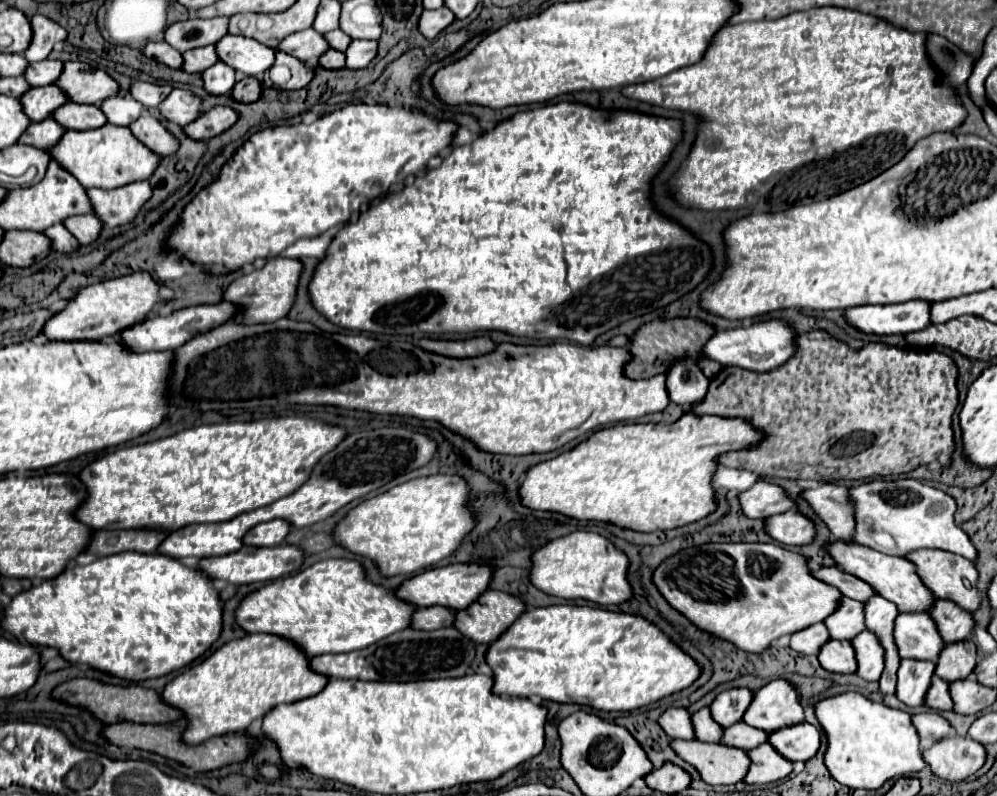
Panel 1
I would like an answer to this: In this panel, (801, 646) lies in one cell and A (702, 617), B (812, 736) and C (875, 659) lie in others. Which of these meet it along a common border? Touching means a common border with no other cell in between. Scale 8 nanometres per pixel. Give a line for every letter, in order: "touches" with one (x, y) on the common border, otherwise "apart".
A: touches (808, 626)
B: apart
C: apart

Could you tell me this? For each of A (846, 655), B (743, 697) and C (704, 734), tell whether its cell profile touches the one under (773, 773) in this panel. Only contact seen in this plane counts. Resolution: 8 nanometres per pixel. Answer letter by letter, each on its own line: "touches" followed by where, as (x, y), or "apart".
A: apart
B: apart
C: apart

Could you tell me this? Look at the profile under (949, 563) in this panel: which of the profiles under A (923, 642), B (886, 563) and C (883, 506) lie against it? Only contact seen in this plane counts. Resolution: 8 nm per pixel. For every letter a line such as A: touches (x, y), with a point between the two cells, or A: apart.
A: apart
B: touches (921, 577)
C: touches (942, 550)

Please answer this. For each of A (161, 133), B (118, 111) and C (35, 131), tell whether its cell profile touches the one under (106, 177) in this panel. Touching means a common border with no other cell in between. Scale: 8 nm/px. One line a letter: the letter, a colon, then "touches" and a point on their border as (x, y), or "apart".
A: touches (143, 143)
B: touches (118, 125)
C: touches (58, 141)

